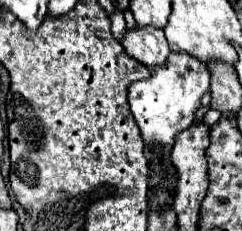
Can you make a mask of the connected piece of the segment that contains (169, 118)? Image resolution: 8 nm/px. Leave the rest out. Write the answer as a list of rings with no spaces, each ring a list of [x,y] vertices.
[[[171,52],[167,66],[161,68],[151,68],[151,78],[149,80],[139,80],[133,82],[129,88],[129,98],[131,98],[131,112],[135,116],[135,122],[141,130],[143,142],[147,150],[159,148],[159,172],[161,172],[161,182],[153,188],[153,196],[157,198],[157,206],[169,206],[169,200],[173,198],[173,190],[169,188],[167,172],[173,168],[171,162],[171,150],[177,134],[181,130],[187,130],[193,120],[195,112],[201,106],[203,94],[209,92],[209,70],[205,64],[197,62],[195,58],[187,54],[175,54]]]

